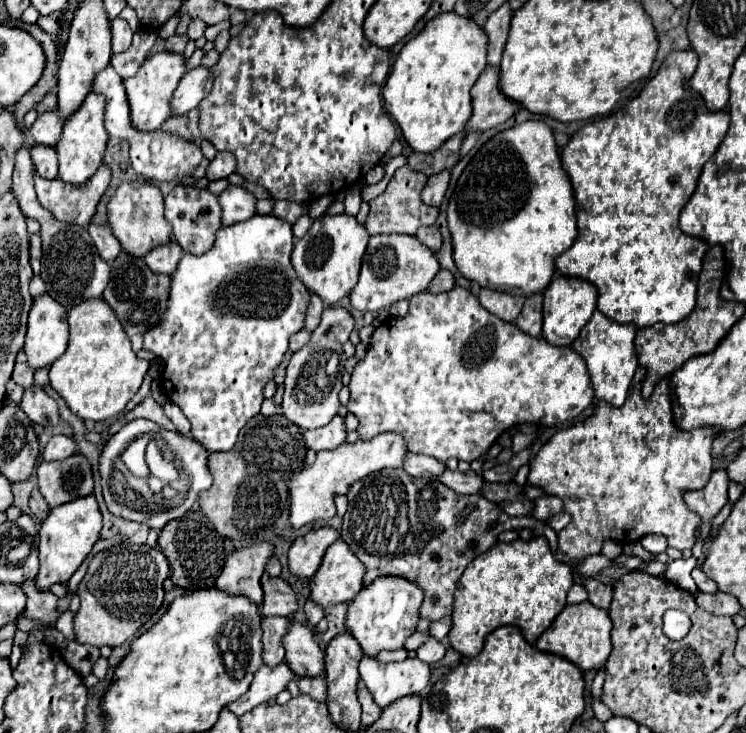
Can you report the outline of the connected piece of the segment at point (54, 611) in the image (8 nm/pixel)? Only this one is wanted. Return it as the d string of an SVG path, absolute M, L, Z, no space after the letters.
M26 580L22 584L22 590L26 594L26 608L22 616L42 622L44 628L54 628L56 620L62 614L58 610L58 596L50 590L38 590L36 580Z

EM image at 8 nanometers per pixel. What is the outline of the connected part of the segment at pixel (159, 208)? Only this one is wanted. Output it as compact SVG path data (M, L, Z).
M124 182L108 202L108 224L122 244L122 248L132 256L146 256L152 248L170 242L172 228L164 218L164 198L156 184L146 182Z

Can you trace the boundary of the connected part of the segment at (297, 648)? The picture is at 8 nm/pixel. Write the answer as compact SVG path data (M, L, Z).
M290 622L290 630L284 636L286 664L296 676L318 678L326 674L324 648L320 646L312 626Z

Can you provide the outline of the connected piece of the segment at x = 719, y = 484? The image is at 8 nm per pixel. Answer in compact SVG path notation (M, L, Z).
M720 468L712 472L710 482L702 490L686 490L682 494L684 504L692 512L698 512L702 520L701 537L692 548L692 555L696 559L703 557L703 542L710 534L712 520L728 500L728 484L730 484L728 472Z

